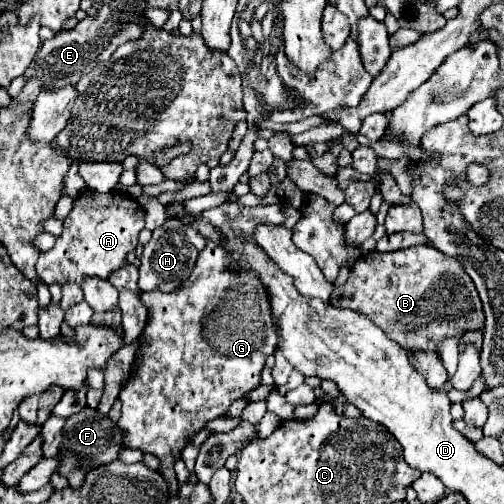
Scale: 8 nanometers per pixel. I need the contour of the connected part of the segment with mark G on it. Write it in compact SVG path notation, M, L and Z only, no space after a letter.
M208 241L206 249L198 255L192 275L180 289L170 293L142 293L142 303L148 305L146 309L150 313L150 321L144 329L140 345L144 355L136 377L132 377L120 393L122 417L118 427L126 447L152 453L160 459L158 471L168 481L172 497L178 495L174 463L180 459L190 437L202 431L208 421L224 415L236 399L260 387L260 371L266 363L266 357L272 355L278 345L266 289L252 273L230 273L228 261L230 257L224 247L212 245L212 241Z

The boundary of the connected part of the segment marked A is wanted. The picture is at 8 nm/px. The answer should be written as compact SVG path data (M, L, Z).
M84 191L74 201L74 209L64 219L64 231L56 239L52 251L40 253L36 263L36 273L50 283L76 281L82 285L84 277L102 277L106 279L112 271L126 265L126 255L136 249L138 235L144 229L144 209L126 193L96 193Z

